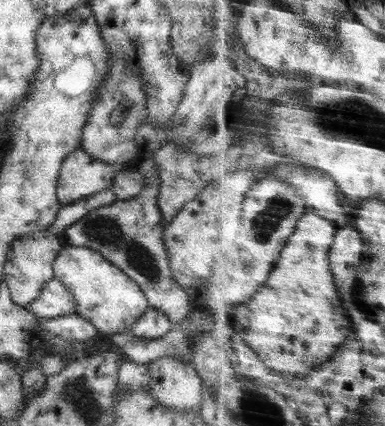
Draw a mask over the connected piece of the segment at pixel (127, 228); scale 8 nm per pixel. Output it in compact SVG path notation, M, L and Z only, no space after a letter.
M153 155L142 156L141 175L145 179L143 189L126 202L115 200L111 205L97 208L65 230L66 244L89 247L103 255L115 267L119 267L139 284L151 307L169 317L172 327L189 319L193 306L188 295L175 281L169 265L169 254L163 241L161 210L157 206L159 195L158 164Z

